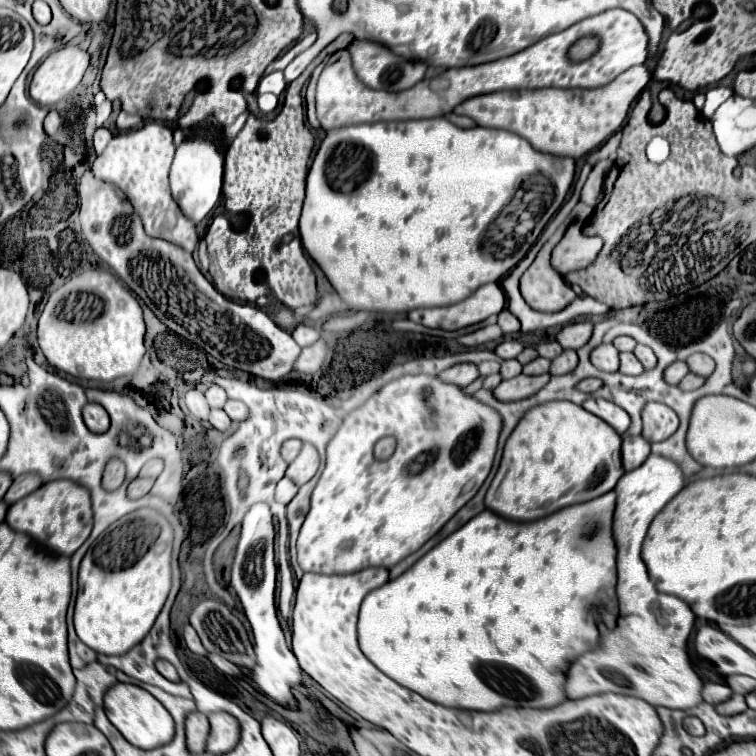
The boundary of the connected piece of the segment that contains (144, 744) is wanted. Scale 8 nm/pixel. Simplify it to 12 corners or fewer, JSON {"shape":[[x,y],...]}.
{"shape":[[116,683],[104,695],[112,725],[136,747],[174,737],[174,719],[146,689]]}

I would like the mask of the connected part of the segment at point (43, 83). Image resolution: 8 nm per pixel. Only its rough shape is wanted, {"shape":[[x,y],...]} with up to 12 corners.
{"shape":[[76,45],[50,53],[34,71],[38,105],[66,99],[90,55]]}

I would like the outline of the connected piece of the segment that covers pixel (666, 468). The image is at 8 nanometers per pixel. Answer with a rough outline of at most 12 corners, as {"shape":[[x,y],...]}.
{"shape":[[650,455],[616,485],[618,601],[660,595],[640,557],[652,519],[684,487]]}

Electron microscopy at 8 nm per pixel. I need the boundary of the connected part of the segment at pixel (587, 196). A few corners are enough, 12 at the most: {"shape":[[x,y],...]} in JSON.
{"shape":[[598,161],[588,177],[580,201],[602,201],[604,177],[612,161]]}

